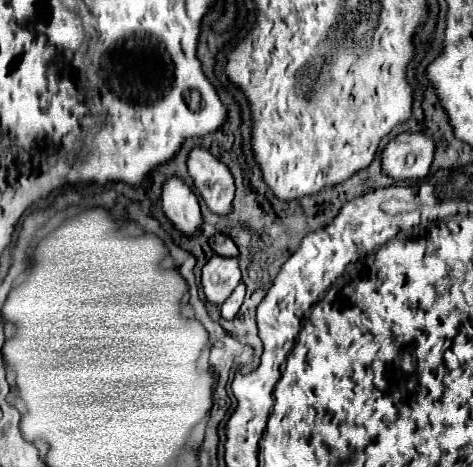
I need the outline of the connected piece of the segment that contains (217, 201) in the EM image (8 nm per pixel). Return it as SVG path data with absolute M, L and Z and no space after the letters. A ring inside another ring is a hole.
M198 146L188 152L186 166L206 206L214 214L230 212L230 202L234 198L234 180L230 176L230 170L208 150Z

